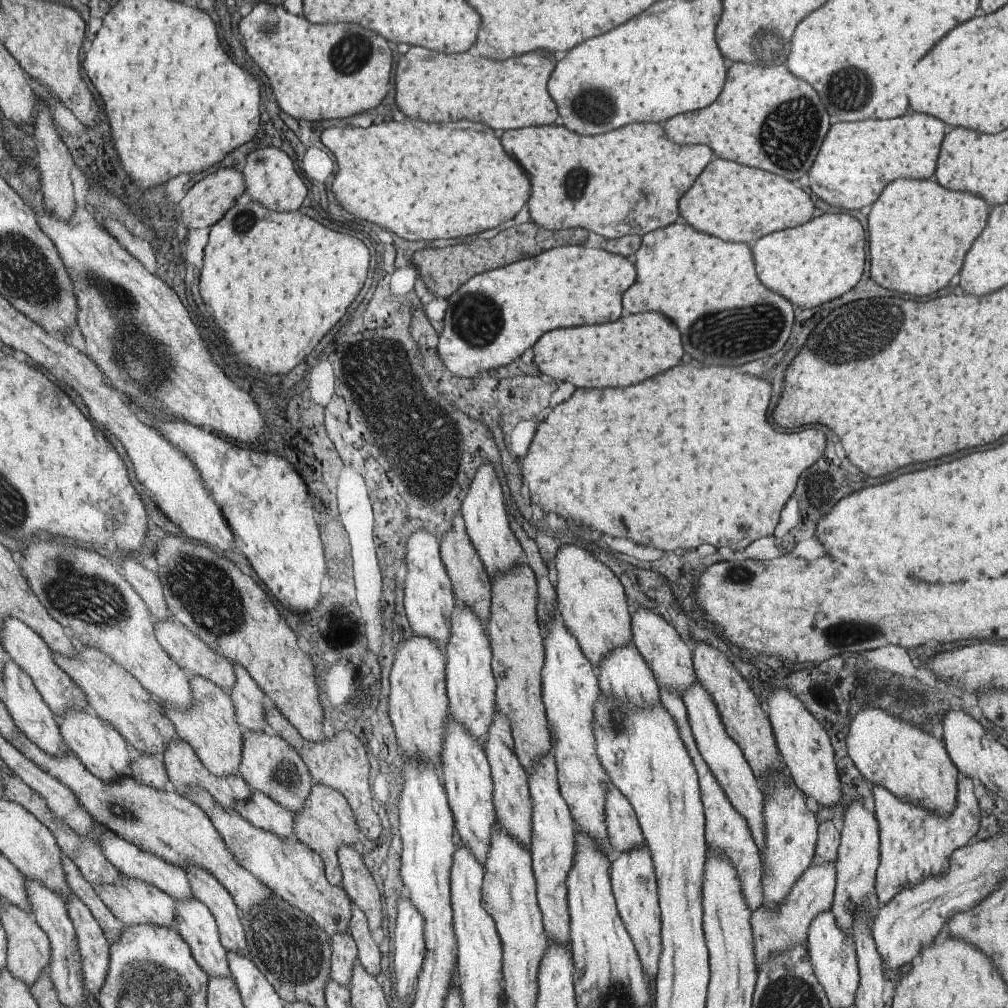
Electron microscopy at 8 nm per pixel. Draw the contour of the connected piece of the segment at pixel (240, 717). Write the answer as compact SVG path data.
M236 666L236 683L232 687L232 702L236 708L236 720L240 726L251 731L274 733L265 719L265 710L269 706L264 691L242 666Z

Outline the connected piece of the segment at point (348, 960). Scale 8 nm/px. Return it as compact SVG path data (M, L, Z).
M350 932L336 933L332 938L332 978L348 986L356 964L357 946L352 935Z

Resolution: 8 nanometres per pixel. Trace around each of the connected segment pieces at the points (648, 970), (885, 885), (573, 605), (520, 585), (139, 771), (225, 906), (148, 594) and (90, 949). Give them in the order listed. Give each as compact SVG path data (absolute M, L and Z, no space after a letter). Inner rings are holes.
M647 846L632 851L616 854L610 878L613 880L613 891L618 903L618 912L636 945L638 956L642 959L646 978L651 982L657 978L658 958L663 954L660 946L660 909L656 898L656 879L653 859Z
M959 776L956 808L947 819L898 800L884 787L874 786L880 853L875 887L880 907L890 903L896 893L915 887L928 877L938 879L945 875L951 854L974 840L980 826L980 808L972 784L972 779Z
M578 544L564 545L557 550L555 568L558 575L557 610L560 619L581 645L582 652L598 667L603 659L617 648L630 645L630 614L626 606L626 594L620 580L610 568L598 562Z
M526 562L504 575L492 577L491 613L487 622L490 642L493 644L493 671L497 679L497 710L510 723L515 744L514 752L522 768L529 774L535 770L539 759L552 750L552 738L544 714L541 672L544 664L544 645L538 618L538 590L532 569Z
M142 753L130 762L132 776L140 779L151 788L169 789L170 780L161 757Z
M192 865L183 871L187 874L193 896L202 901L216 917L225 949L247 954L246 936L238 916L239 908L229 890L200 865Z
M128 558L122 564L122 568L124 568L126 580L130 581L139 595L142 595L142 600L145 600L145 603L149 605L150 612L154 613L154 618L159 621L170 619L169 608L159 576L148 568L144 568L134 558Z
M70 893L66 905L68 905L69 916L76 926L85 988L92 999L105 984L109 970L109 948L112 945L85 901Z

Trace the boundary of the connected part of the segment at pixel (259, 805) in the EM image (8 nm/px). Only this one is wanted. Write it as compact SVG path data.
M253 791L248 800L235 804L235 810L258 828L269 830L281 837L296 838L293 834L294 813L266 793Z

